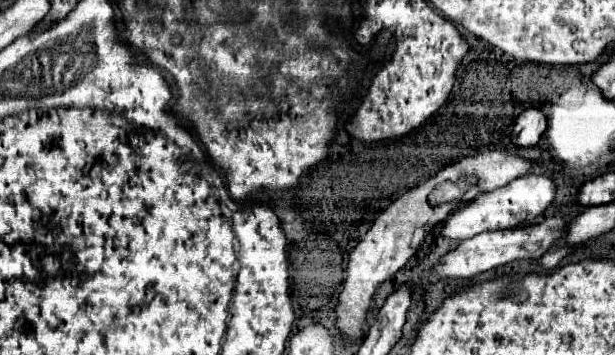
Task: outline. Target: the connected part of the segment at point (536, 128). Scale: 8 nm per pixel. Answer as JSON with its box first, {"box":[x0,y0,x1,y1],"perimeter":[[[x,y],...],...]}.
{"box":[513,107,547,147],"perimeter":[[[529,107],[525,109],[517,119],[515,119],[515,127],[513,127],[513,141],[521,147],[531,147],[539,141],[541,133],[547,127],[547,117],[541,109],[537,107]]]}

